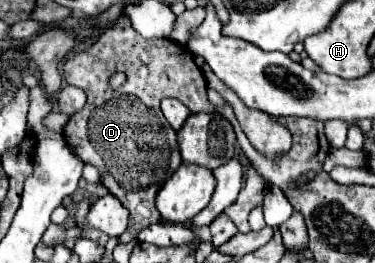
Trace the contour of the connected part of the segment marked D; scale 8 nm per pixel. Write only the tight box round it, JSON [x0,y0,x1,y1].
[63,16,215,244]

